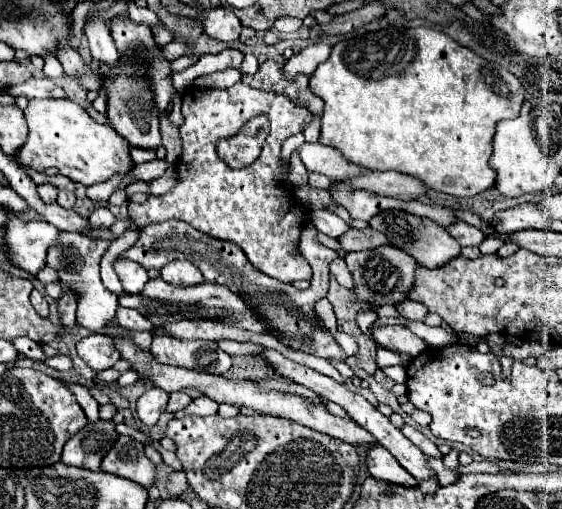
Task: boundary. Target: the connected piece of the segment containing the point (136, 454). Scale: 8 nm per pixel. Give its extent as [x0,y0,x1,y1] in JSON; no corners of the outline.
[101,436,157,488]

